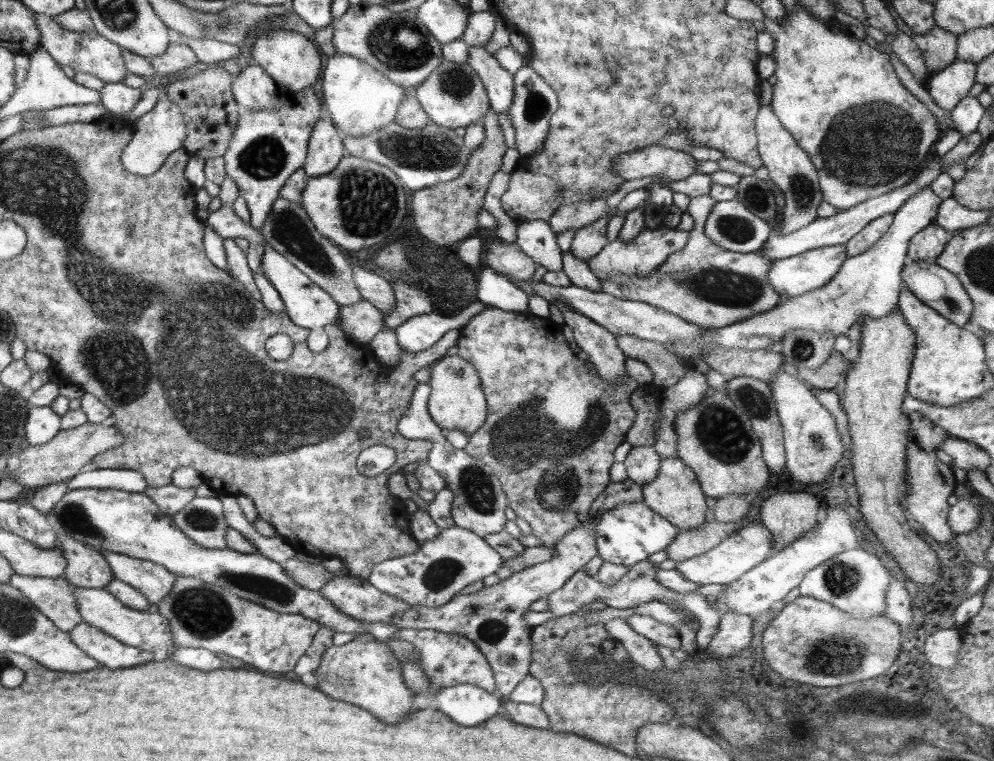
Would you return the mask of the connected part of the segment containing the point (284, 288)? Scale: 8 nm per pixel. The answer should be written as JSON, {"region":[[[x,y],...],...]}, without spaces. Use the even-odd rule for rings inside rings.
{"region":[[[265,240],[263,247],[261,271],[280,293],[280,298],[284,301],[284,311],[292,323],[310,330],[323,329],[328,325],[339,326],[339,308],[341,306],[311,278],[308,278],[306,273],[294,266],[285,256],[276,252]]]}

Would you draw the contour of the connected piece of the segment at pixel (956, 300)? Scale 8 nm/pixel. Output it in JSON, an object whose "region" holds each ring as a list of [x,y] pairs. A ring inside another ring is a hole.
{"region":[[[908,260],[902,269],[901,277],[904,286],[908,287],[908,290],[913,292],[916,298],[919,298],[924,304],[939,312],[940,316],[944,316],[959,328],[963,328],[971,319],[973,313],[971,298],[964,290],[960,279],[948,269],[944,270],[943,267],[936,265],[933,261]]]}

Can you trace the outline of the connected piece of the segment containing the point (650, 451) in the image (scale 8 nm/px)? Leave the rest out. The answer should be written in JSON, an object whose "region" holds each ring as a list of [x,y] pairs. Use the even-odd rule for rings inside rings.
{"region":[[[634,446],[623,464],[628,478],[642,486],[656,478],[660,471],[660,460],[653,446]]]}

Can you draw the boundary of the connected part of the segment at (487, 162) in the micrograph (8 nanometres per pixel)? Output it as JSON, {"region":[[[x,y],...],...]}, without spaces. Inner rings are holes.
{"region":[[[489,107],[482,120],[484,126],[484,142],[471,151],[470,158],[464,172],[454,180],[444,181],[412,194],[412,218],[414,226],[426,240],[438,248],[445,247],[450,251],[456,244],[466,237],[475,234],[478,230],[478,213],[483,208],[484,195],[488,184],[495,172],[502,164],[507,146],[502,128],[500,128],[499,114]]]}

